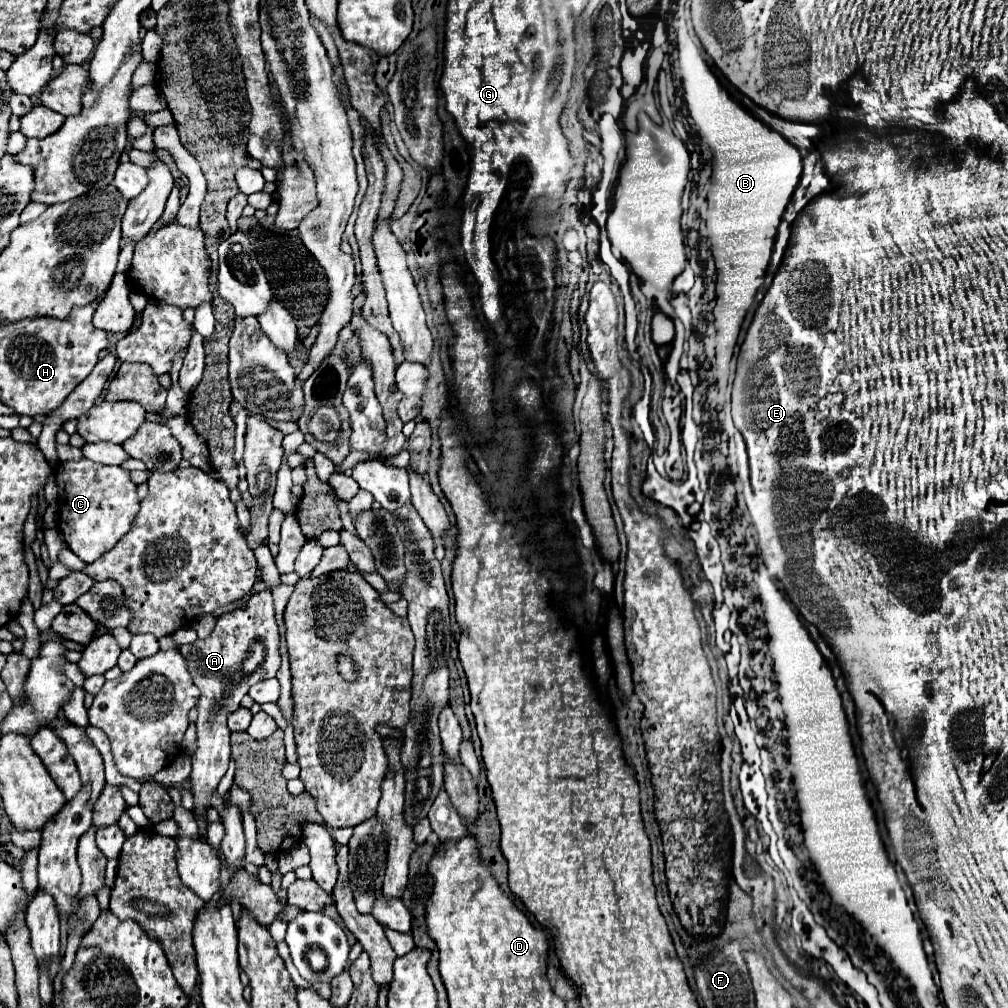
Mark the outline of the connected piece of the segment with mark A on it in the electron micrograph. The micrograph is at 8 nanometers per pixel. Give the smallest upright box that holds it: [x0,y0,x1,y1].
[180,590,280,826]

